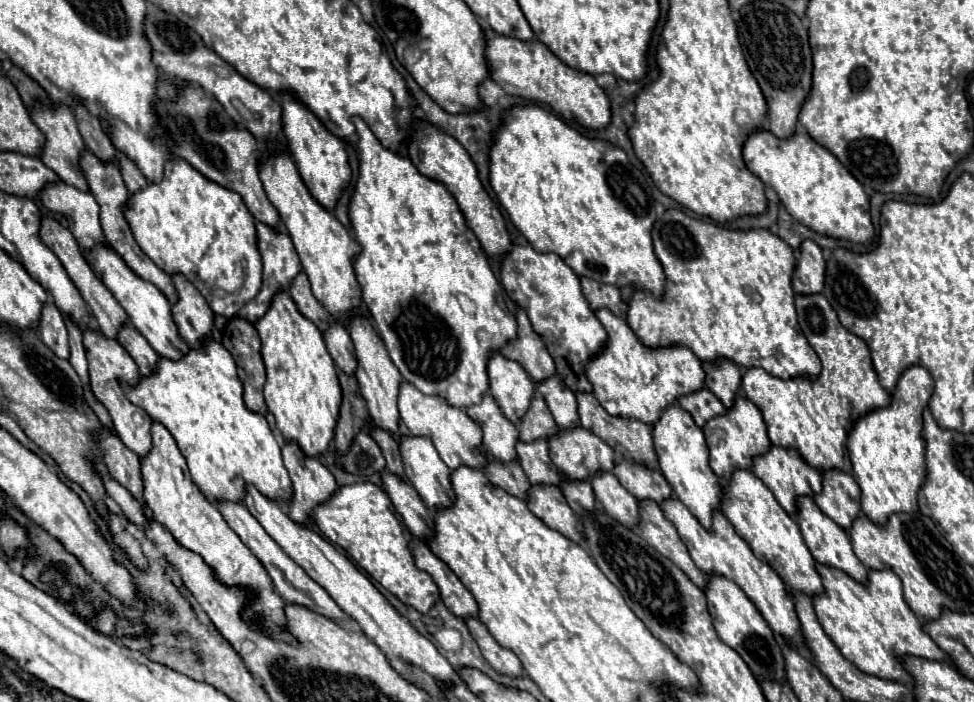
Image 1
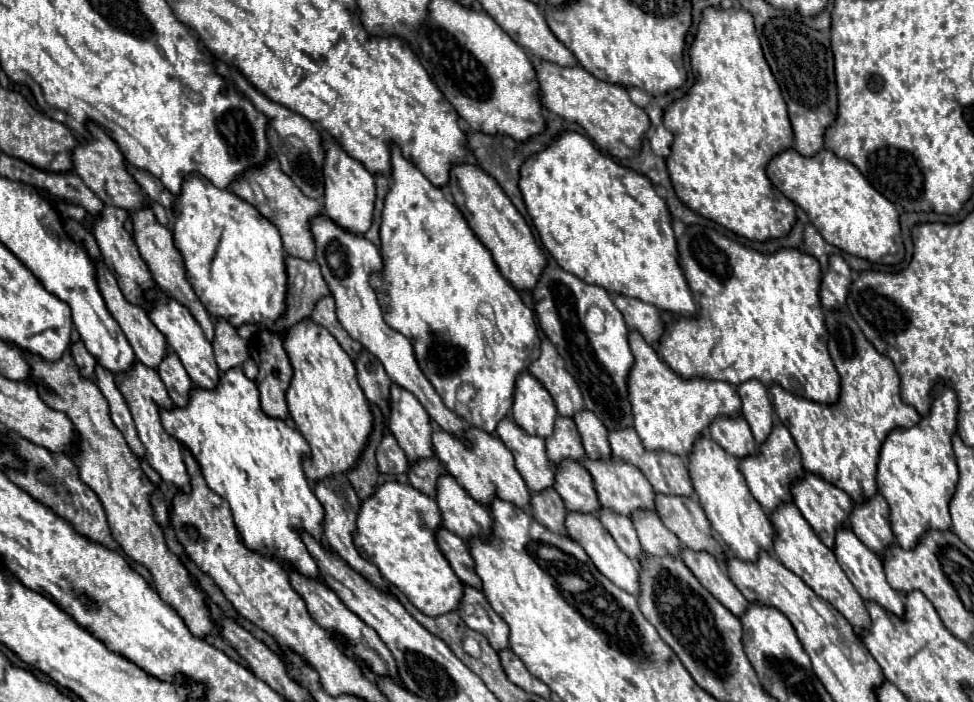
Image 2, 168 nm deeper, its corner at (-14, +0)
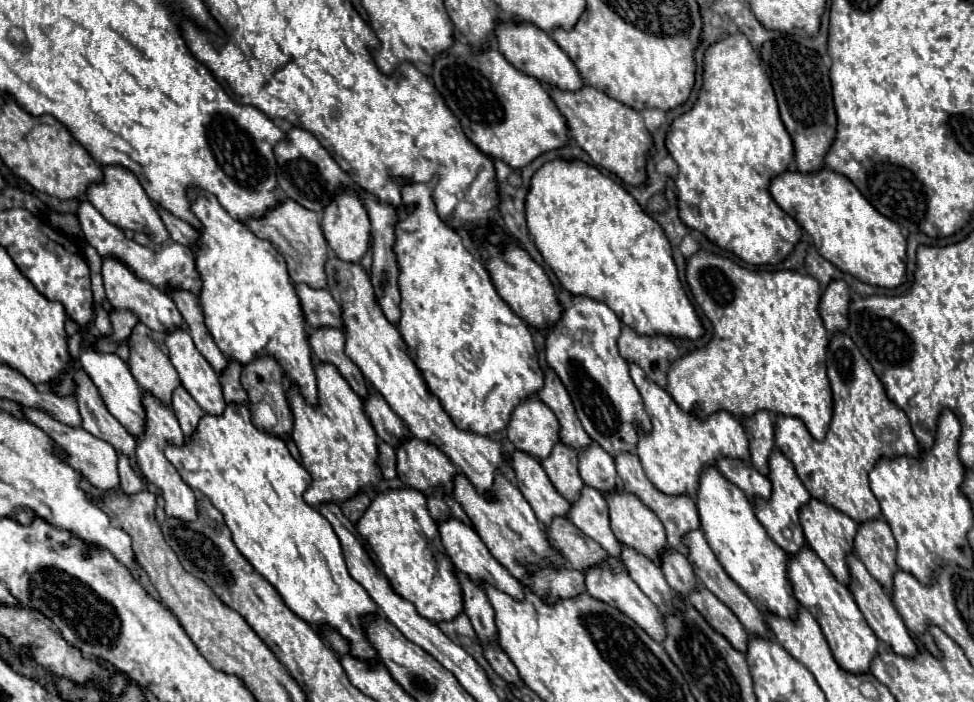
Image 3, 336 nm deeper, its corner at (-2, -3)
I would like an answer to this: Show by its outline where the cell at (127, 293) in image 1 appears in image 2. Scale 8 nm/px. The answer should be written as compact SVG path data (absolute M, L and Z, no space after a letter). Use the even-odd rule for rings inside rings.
M151 290L147 292L147 300L157 300L155 308L149 310L149 318L151 322L163 332L163 336L167 338L167 344L169 348L179 356L181 364L185 366L187 374L191 376L193 384L195 386L203 386L205 390L211 390L211 386L215 386L215 382L219 382L219 368L217 368L217 362L215 362L215 356L213 356L213 346L211 342L205 338L201 326L195 322L195 318L191 316L191 312L175 302L171 296L163 294L163 292L157 292L157 290Z

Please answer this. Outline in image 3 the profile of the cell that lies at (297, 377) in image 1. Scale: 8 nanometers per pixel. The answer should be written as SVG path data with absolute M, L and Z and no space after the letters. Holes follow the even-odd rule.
M313 357L313 369L317 375L317 405L307 403L295 383L289 385L287 399L293 413L291 437L301 453L303 467L313 479L303 497L311 507L317 507L325 501L341 503L347 497L365 491L381 479L381 473L375 465L377 435L363 411L361 397L355 397L347 379L335 365L323 365L323 361L315 361Z

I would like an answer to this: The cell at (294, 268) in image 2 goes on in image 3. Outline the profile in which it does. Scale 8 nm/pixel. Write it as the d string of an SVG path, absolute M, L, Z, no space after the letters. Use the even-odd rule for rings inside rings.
M297 283L295 291L301 301L305 323L309 327L329 325L329 327L341 329L341 309L325 289L313 289L305 283Z

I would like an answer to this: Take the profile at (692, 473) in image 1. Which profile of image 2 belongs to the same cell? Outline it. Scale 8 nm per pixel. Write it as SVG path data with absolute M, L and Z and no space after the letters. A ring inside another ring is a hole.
M703 436L695 442L695 448L689 456L689 474L693 480L695 494L699 498L701 508L707 514L717 536L725 542L729 552L745 562L757 562L761 552L773 552L775 528L767 512L751 498L747 490L747 482L743 482L743 474L739 474L739 460L727 454L717 442Z

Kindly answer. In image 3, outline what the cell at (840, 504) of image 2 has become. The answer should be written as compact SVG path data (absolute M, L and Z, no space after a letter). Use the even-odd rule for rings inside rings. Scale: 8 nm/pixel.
M809 499L809 503L805 503L799 509L799 521L803 527L803 535L805 541L809 543L809 547L819 555L819 559L829 567L829 571L835 575L837 581L841 581L843 585L849 583L849 567L845 563L845 555L849 551L853 551L853 537L857 531L857 523L847 517L845 513L837 511L835 507L819 501L819 499Z

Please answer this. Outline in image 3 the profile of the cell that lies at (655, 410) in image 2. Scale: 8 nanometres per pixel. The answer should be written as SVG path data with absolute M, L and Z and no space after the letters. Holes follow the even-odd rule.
M629 363L629 369L631 369L631 379L641 393L645 411L653 425L649 433L639 433L637 455L643 463L649 481L659 491L667 495L679 495L679 493L693 495L697 491L697 477L703 465L715 463L715 459L721 455L749 459L747 435L741 423L729 411L721 409L707 415L705 419L699 419L695 413L683 411L665 389L661 389L655 381L647 377L647 373L639 365Z

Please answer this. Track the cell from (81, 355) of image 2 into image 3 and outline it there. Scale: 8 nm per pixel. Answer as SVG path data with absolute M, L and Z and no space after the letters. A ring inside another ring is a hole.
M79 367L73 373L75 379L75 397L79 403L79 413L83 417L83 429L91 435L111 443L115 449L121 449L135 465L135 437L107 411L103 399L99 397L97 387L89 379L89 375Z

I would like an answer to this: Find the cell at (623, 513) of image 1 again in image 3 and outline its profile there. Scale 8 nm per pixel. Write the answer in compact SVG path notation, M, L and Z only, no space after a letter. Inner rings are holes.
M665 547L659 555L661 559L661 565L659 569L663 571L667 583L671 585L671 589L675 589L677 593L681 595L689 595L693 591L693 587L697 585L697 577L687 561L685 555L681 555L677 549L671 549L671 547Z

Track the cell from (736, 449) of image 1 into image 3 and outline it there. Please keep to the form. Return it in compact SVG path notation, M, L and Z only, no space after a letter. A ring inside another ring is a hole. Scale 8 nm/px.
M775 447L769 455L769 475L767 479L771 481L771 497L769 499L761 499L761 497L751 497L753 509L757 519L761 521L761 525L767 529L767 533L771 535L771 539L787 553L797 553L803 545L805 545L805 537L803 537L803 529L799 525L799 507L805 505L811 495L809 491L803 487L803 483L799 481L793 463Z

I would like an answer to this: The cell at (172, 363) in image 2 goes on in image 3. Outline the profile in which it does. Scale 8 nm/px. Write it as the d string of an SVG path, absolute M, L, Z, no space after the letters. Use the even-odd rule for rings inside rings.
M181 385L171 395L171 409L173 409L185 435L191 433L191 429L195 429L195 425L199 423L199 417L203 417L201 407L195 403L195 399Z

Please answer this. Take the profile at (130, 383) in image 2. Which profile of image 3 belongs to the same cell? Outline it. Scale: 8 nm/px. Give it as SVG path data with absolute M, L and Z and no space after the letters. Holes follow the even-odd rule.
M143 391L143 409L145 409L145 429L143 429L143 433L139 433L135 437L135 441L137 441L137 445L135 445L137 465L143 473L143 477L163 491L165 513L169 517L177 517L177 519L183 519L183 521L193 521L197 517L195 495L193 495L191 487L181 479L177 469L163 457L163 445L167 445L167 441L183 441L183 431L177 423L177 417L153 393L147 393L147 391Z

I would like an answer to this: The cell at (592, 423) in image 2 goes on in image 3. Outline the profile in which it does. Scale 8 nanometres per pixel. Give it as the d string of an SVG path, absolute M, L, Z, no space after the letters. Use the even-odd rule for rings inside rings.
M595 441L579 451L579 475L599 491L609 491L619 483L613 457Z

